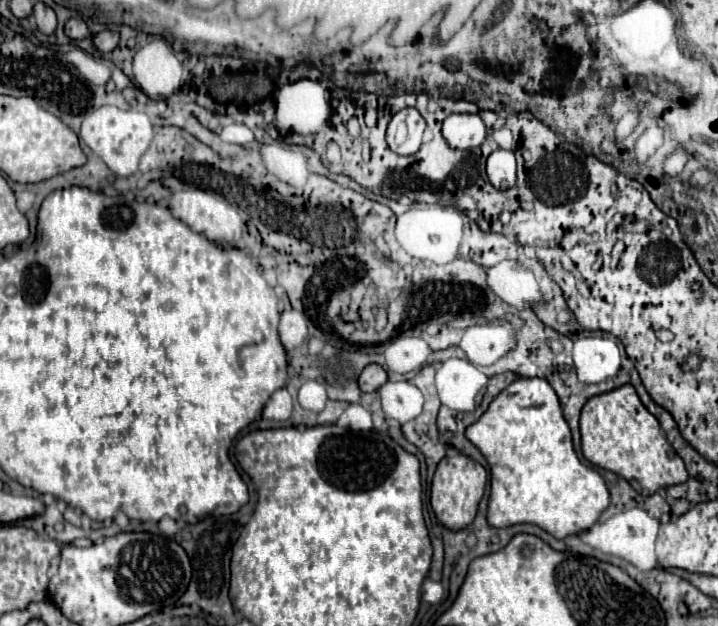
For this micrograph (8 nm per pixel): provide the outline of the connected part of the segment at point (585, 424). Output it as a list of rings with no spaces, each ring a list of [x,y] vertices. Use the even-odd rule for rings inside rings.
[[[632,385],[592,397],[580,415],[580,435],[584,459],[624,477],[644,497],[688,479],[684,461],[666,441],[656,417],[644,409]]]

